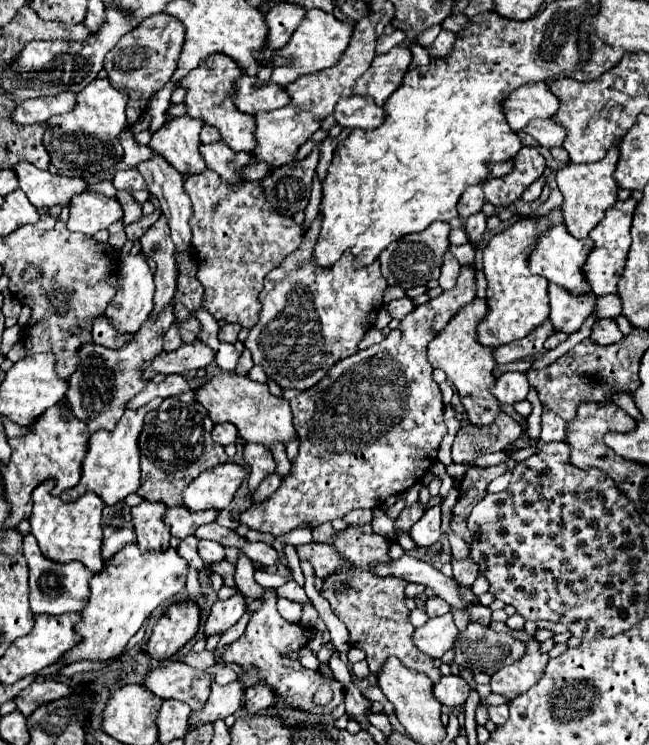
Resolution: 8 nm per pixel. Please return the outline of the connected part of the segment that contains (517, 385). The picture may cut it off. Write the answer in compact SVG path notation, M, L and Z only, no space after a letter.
M504 373L502 377L498 377L496 385L492 387L492 393L494 397L498 397L502 403L516 403L516 401L522 401L526 399L528 395L528 379L526 379L526 373Z

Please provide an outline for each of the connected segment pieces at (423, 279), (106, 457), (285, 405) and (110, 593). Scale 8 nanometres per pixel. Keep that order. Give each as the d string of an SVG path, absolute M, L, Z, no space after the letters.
M432 223L428 229L420 233L410 233L400 237L400 241L394 241L380 253L380 263L382 263L382 275L388 279L388 285L400 285L404 289L416 287L416 285L426 285L430 279L440 277L440 265L444 261L444 253L448 251L448 223Z
M158 397L146 404L146 407L140 409L126 409L124 417L116 423L116 427L112 431L100 429L90 437L90 445L88 445L88 457L84 459L84 471L82 471L82 479L76 487L68 489L66 495L70 497L70 501L78 499L80 495L84 495L86 491L94 491L96 495L102 497L102 501L106 505L114 505L116 501L124 499L130 493L136 493L142 477L140 477L140 447L138 447L138 439L140 439L140 431L144 427L144 415L148 411L152 411L154 407L159 407L163 399Z
M222 373L208 379L204 387L196 393L196 401L206 407L214 423L230 421L232 425L236 425L244 443L260 443L272 447L276 443L286 445L298 439L298 433L292 423L292 409L288 399L272 395L264 383L256 383L244 375Z
M138 543L126 545L108 561L100 573L92 577L90 601L82 611L82 621L76 625L76 631L82 635L82 643L64 655L66 663L82 659L106 661L120 655L130 637L142 627L144 619L162 601L174 597L186 587L186 575L188 561L182 559L174 547L164 551L142 551Z

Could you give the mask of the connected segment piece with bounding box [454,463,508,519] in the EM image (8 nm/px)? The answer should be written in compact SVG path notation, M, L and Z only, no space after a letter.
M500 463L496 467L470 467L460 481L460 499L454 507L454 515L458 519L466 519L468 513L472 511L472 507L486 495L488 483L494 481L496 477L504 475L506 471L508 471L508 467L504 463Z

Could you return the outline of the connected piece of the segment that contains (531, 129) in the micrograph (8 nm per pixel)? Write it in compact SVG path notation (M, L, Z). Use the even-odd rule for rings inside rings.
M552 117L540 119L540 121L532 121L532 125L528 125L526 133L532 135L546 149L560 147L564 143L564 139L566 139L566 127L556 123Z

